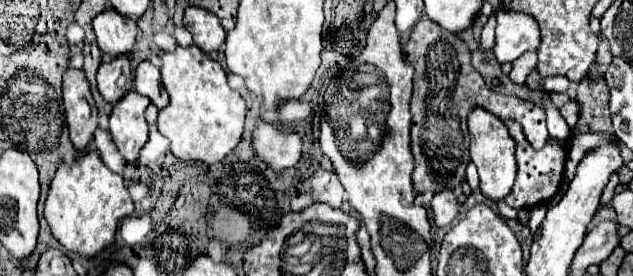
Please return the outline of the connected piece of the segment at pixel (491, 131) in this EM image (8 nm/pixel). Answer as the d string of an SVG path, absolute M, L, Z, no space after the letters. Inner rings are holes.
M473 108L473 112L469 114L469 136L471 136L471 160L477 166L479 178L481 178L481 192L499 202L505 198L505 194L511 192L513 184L515 184L515 176L517 176L517 162L515 162L515 140L509 136L505 124L489 114L483 108Z

